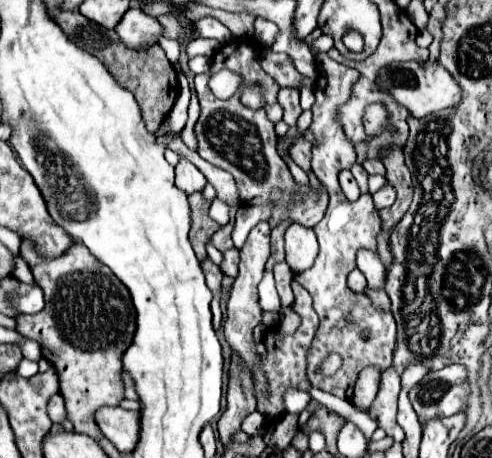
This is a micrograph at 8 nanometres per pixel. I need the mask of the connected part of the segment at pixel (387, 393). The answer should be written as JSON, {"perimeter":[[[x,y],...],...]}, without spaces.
{"perimeter":[[[390,366],[382,372],[382,384],[378,390],[376,400],[368,408],[370,418],[376,420],[376,424],[386,430],[388,436],[392,436],[396,442],[404,440],[404,432],[396,422],[396,402],[400,394],[400,374]]]}

